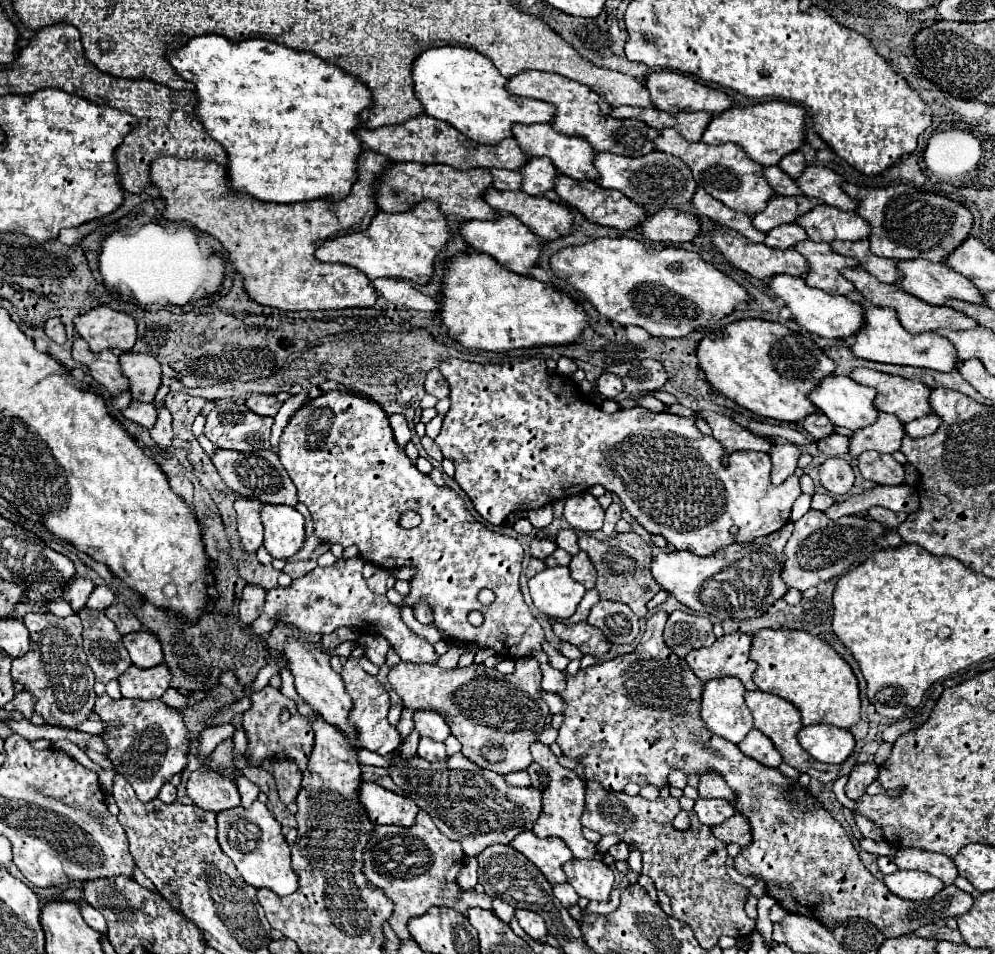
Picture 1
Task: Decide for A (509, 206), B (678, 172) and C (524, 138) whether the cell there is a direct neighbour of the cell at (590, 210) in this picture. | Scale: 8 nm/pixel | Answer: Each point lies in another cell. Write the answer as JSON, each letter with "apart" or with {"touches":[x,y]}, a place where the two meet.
{"A":{"touches":[566,205]},"B":{"touches":[622,194]},"C":{"touches":[575,178]}}

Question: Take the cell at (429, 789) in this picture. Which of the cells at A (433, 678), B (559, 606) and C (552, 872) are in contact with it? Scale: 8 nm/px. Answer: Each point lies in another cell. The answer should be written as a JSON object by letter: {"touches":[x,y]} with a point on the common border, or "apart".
{"A":{"touches":[480,765]},"B":"apart","C":{"touches":[519,833]}}

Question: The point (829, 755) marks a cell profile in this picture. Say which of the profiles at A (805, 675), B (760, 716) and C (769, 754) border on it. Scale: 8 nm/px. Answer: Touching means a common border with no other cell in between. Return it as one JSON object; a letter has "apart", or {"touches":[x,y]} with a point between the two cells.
{"A":{"touches":[829,725]},"B":{"touches":[809,753]},"C":"apart"}

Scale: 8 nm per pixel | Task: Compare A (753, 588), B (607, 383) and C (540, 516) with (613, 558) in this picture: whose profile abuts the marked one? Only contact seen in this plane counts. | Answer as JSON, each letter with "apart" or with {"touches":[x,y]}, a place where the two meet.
{"A":{"touches":[653,574]},"B":"apart","C":"apart"}

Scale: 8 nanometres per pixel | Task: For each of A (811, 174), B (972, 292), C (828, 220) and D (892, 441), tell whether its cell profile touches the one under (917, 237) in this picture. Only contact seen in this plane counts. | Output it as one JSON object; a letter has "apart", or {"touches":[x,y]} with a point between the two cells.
{"A":{"touches":[848,195]},"B":{"touches":[920,258]},"C":{"touches":[865,221]},"D":"apart"}

